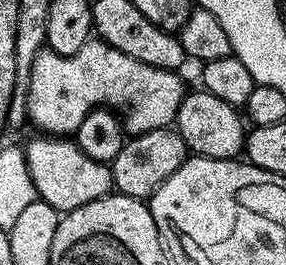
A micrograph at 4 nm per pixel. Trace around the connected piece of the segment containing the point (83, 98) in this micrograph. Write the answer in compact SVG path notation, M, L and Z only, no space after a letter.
M99 38L89 39L87 44L78 50L78 54L63 56L51 50L41 50L30 67L29 88L27 92L27 119L30 124L44 134L55 134L61 138L71 137L82 126L82 118L94 108L125 104L122 111L122 124L132 136L150 130L169 127L175 121L180 104L186 95L184 80L179 71L171 72L155 68L149 64L130 58L130 54L122 54L122 50L114 50L106 41Z

